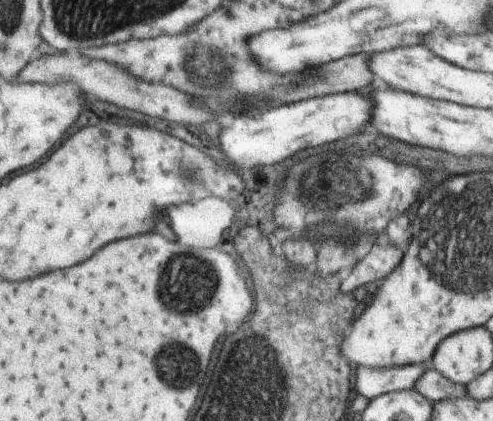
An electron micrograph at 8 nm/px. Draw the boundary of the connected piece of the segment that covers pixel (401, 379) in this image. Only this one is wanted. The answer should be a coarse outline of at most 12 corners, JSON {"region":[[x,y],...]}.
{"region":[[432,360],[390,368],[358,365],[356,390],[373,399],[414,389]]}

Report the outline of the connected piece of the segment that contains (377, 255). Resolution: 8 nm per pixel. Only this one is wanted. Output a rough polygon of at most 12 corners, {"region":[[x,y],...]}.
{"region":[[375,243],[343,280],[349,293],[386,278],[402,257],[393,244]]}

